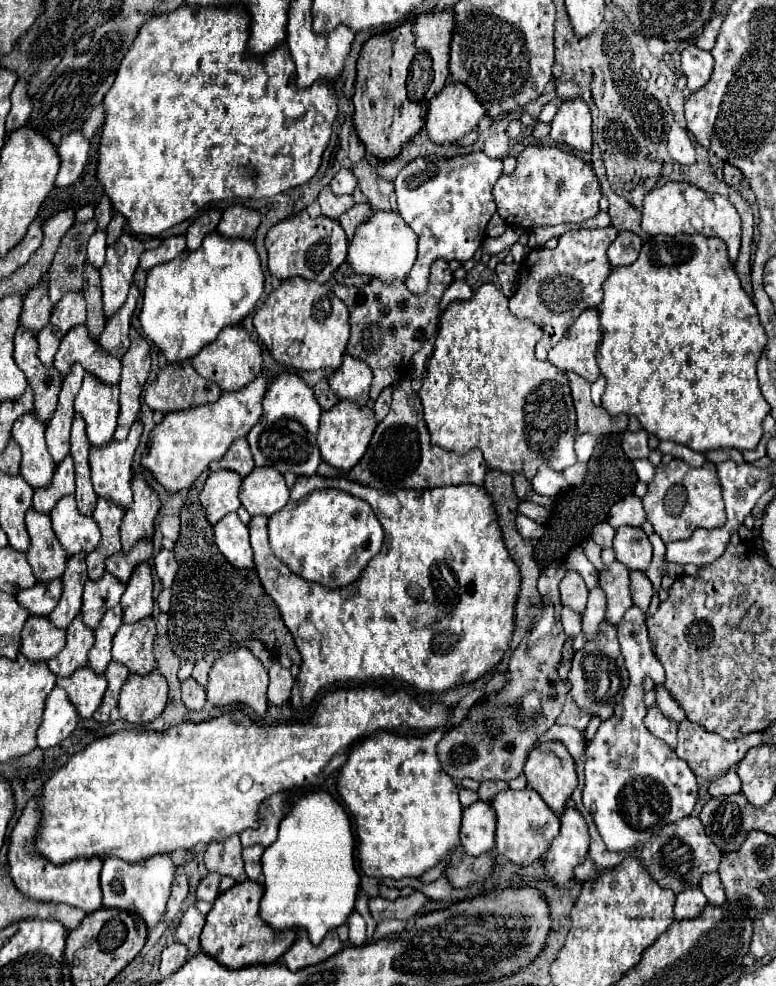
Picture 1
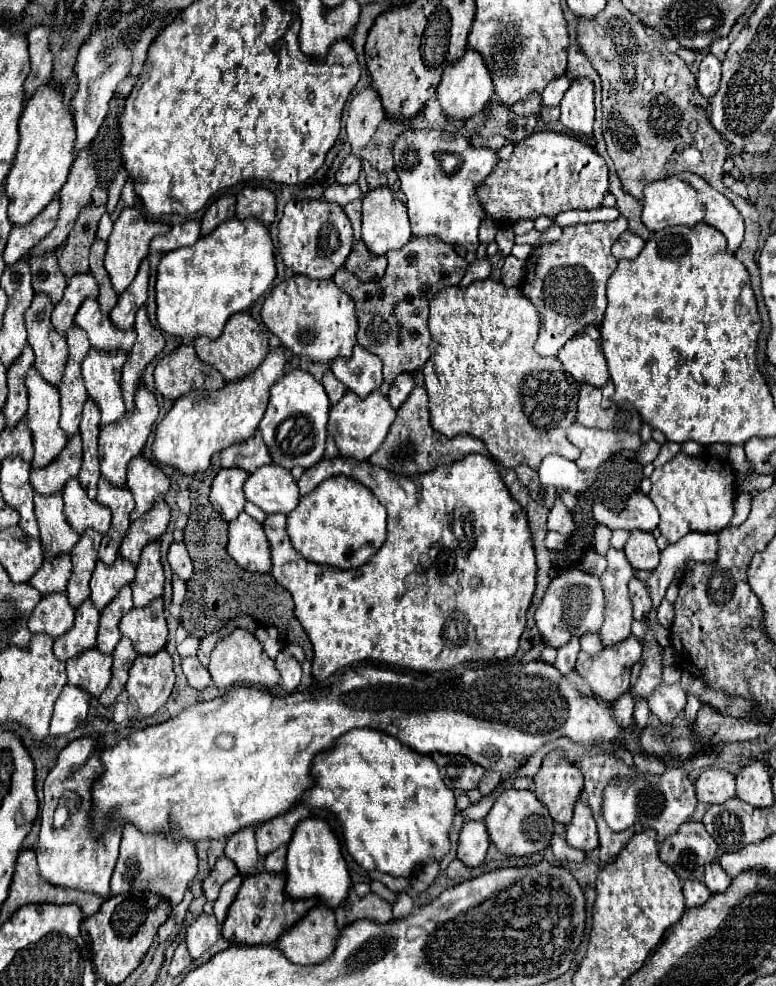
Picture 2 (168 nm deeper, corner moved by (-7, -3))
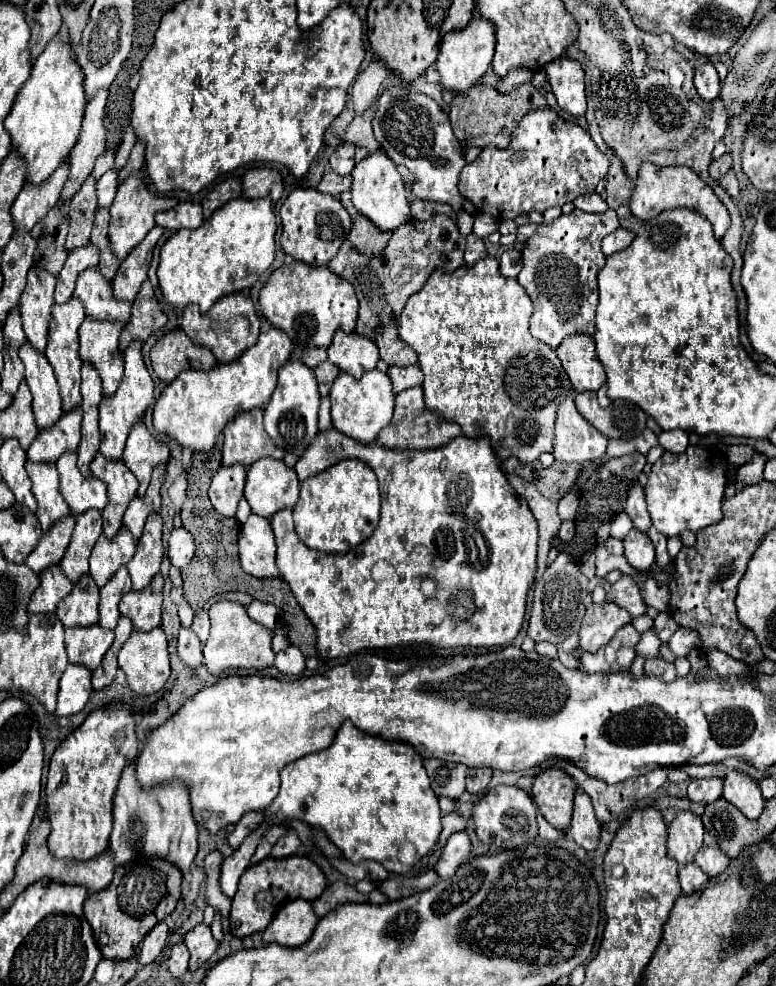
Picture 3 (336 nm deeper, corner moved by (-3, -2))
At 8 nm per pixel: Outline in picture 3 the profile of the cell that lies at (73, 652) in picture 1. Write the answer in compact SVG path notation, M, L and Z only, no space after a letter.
M89 573L73 585L71 595L59 601L55 615L63 621L65 627L83 627L87 623L97 623L97 605L99 605L99 587L95 585Z

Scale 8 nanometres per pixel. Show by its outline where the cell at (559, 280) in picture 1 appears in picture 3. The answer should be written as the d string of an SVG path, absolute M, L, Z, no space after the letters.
M575 209L551 223L537 225L537 231L523 245L523 269L517 277L535 305L531 315L533 337L557 349L571 333L593 335L595 307L599 299L597 273L605 265L601 239L615 229L619 229L619 219L613 209L603 213Z

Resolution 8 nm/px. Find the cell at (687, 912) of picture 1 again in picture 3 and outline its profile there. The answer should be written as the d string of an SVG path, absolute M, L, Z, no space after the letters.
M687 863L679 869L679 881L681 881L683 893L689 895L691 891L697 891L705 881L709 881L709 877L705 871L701 871L697 863Z

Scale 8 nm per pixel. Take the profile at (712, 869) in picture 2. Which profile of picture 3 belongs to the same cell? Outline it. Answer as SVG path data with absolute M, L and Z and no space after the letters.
M701 847L701 851L695 855L695 863L709 875L709 877L717 877L721 875L727 865L729 865L729 857L725 855L723 849L719 847Z

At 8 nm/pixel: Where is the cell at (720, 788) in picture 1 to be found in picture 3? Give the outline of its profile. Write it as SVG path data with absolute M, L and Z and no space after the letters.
M709 777L709 779L691 779L687 797L689 801L701 801L701 803L713 803L721 797L723 783L719 777Z

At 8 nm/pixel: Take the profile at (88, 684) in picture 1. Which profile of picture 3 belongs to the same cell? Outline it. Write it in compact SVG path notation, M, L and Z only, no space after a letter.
M97 623L91 627L69 627L65 629L65 645L71 663L83 663L85 667L99 667L103 659L103 651L113 643L113 631L99 627Z

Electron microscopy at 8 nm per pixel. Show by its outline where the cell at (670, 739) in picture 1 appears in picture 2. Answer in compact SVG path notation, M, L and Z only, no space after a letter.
M659 684L659 688L655 688L655 692L651 694L651 700L647 700L647 704L649 704L649 710L659 718L661 724L671 726L673 720L677 718L677 714L683 712L683 708L687 704L687 696L679 684L673 684L673 686Z

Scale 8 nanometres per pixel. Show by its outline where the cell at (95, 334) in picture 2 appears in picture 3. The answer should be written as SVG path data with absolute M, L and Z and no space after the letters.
M97 265L79 273L73 295L81 299L85 313L91 319L117 319L127 323L127 319L131 317L131 303L115 299L111 281L107 281L99 273Z

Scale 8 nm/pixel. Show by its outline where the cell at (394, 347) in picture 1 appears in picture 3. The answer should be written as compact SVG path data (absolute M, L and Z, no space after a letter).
M437 213L427 221L407 221L397 227L381 251L381 255L365 257L361 255L349 241L343 243L339 253L327 263L331 271L345 277L357 293L359 299L359 319L357 319L357 333L367 335L379 347L381 359L387 365L413 365L417 363L417 353L413 347L403 343L397 335L399 329L399 315L407 303L407 299L417 293L431 271L455 271L463 265L463 251L465 251L465 237L459 233L455 221L449 215Z

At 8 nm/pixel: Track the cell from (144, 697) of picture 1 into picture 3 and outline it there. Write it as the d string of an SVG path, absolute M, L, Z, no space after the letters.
M155 627L153 631L133 631L119 651L119 667L123 669L129 687L137 695L151 695L161 691L169 679L169 651L165 631L161 627Z

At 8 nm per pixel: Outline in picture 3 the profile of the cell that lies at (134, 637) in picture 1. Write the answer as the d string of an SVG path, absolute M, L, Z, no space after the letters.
M157 573L147 587L141 591L129 591L119 601L121 615L127 615L135 629L139 631L151 631L161 623L161 589L163 589L163 577Z

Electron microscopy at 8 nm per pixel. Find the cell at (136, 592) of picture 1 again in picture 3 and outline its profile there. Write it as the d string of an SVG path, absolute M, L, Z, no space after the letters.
M151 513L147 517L143 535L137 541L137 553L127 563L127 569L133 579L133 587L143 589L155 573L159 573L159 565L163 559L163 543L161 543L163 521L159 513Z

